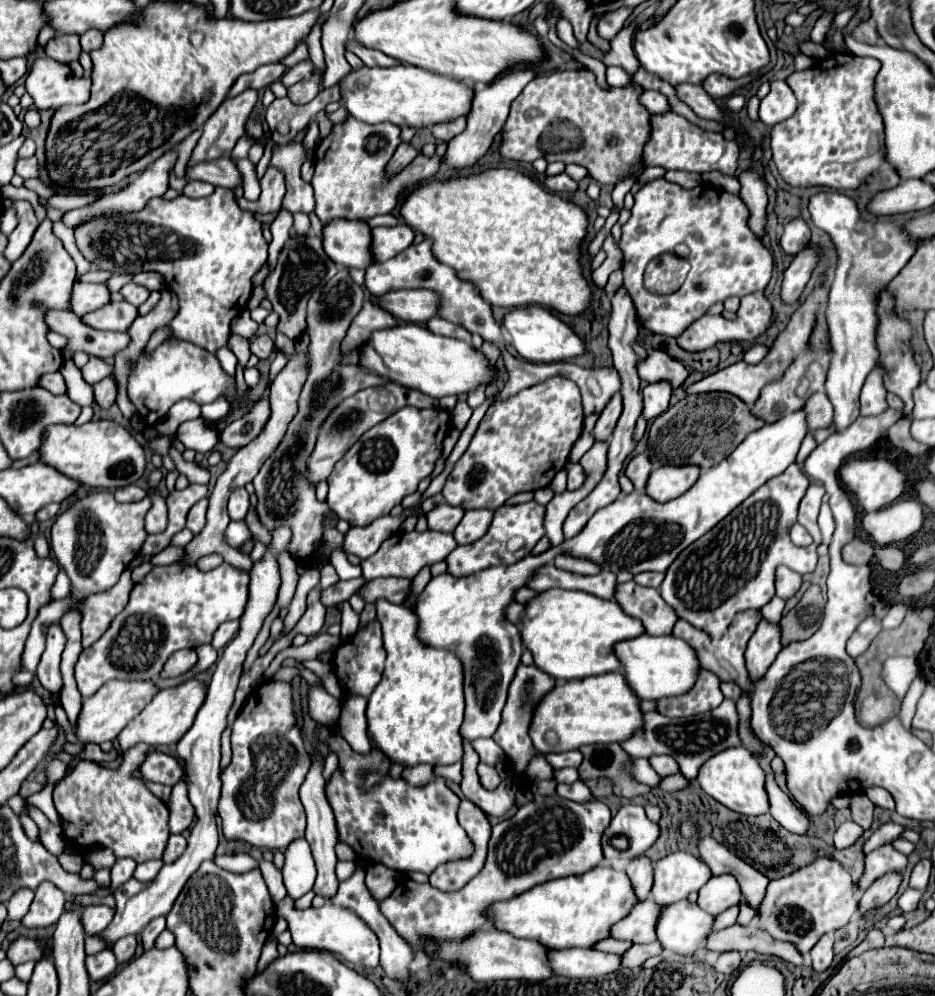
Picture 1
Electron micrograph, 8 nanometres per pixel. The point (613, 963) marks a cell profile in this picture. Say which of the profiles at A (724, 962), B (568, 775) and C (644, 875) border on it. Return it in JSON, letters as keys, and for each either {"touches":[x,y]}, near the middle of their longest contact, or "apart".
{"A":"apart","B":"apart","C":"apart"}

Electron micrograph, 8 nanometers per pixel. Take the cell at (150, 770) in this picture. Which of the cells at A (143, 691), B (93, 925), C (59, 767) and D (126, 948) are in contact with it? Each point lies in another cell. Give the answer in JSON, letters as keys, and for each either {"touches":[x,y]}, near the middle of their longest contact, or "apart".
{"A":"apart","B":"apart","C":"apart","D":"apart"}

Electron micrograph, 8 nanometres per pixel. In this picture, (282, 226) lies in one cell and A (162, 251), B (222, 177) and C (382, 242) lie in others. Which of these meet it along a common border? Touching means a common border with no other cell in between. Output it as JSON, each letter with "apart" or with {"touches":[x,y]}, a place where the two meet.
{"A":{"touches":[268,252]},"B":"apart","C":"apart"}

